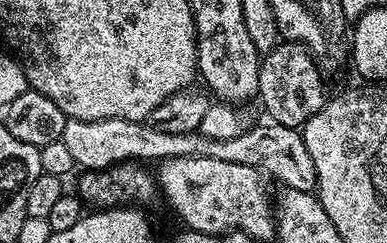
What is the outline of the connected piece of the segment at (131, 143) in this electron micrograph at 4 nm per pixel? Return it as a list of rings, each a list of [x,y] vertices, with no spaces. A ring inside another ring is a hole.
[[[67,118],[62,142],[69,149],[75,167],[82,170],[103,170],[121,162],[135,161],[154,164],[164,158],[210,158],[248,164],[276,178],[283,187],[313,193],[317,189],[315,161],[304,145],[299,129],[274,123],[240,131],[231,139],[208,138],[199,132],[192,134],[165,134],[146,122],[133,122],[123,118],[108,120],[76,120]]]

